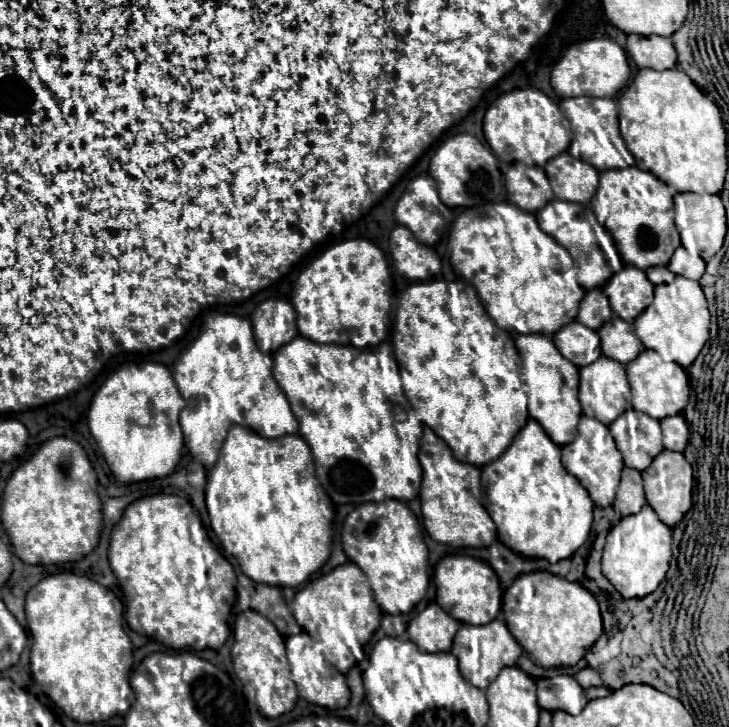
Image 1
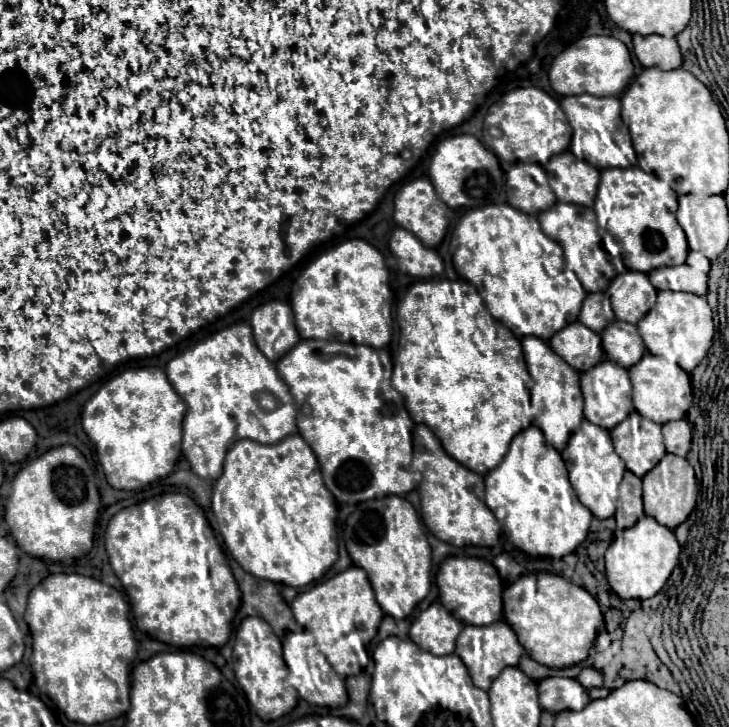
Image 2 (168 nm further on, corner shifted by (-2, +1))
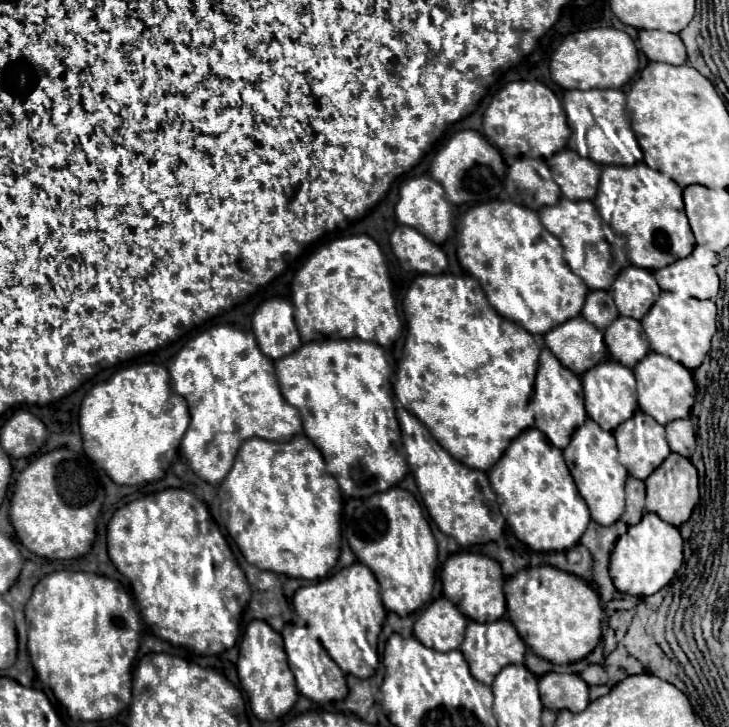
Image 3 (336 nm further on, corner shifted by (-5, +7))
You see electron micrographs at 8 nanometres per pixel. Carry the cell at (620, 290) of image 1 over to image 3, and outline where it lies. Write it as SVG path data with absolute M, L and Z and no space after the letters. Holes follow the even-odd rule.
M625 267L613 283L613 299L623 317L641 319L657 301L661 289L651 271Z

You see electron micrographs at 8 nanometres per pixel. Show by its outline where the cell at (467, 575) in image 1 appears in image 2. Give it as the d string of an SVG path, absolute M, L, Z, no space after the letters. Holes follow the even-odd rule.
M446 557L438 569L436 585L440 589L440 603L462 623L490 625L503 617L502 579L492 563L476 557Z

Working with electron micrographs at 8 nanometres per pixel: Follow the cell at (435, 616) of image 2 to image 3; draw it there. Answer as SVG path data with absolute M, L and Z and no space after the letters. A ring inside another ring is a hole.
M445 597L435 599L417 619L413 635L425 647L437 651L459 649L463 633L467 627L467 617Z

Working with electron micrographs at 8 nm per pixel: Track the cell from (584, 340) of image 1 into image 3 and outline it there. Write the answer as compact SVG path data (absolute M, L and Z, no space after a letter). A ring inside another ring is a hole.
M581 315L543 335L543 345L575 375L583 375L607 357L603 331L587 323Z

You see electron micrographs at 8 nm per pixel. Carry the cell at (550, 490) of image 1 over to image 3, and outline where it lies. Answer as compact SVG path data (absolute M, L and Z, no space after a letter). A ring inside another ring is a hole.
M531 427L513 439L503 459L487 475L499 509L519 541L533 551L565 551L579 543L591 521L589 509L567 471L563 453L551 447L539 429Z

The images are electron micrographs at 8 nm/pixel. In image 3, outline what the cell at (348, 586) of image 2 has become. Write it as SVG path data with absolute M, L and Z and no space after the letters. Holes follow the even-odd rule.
M353 563L327 579L299 587L293 595L293 607L307 623L309 631L321 641L331 659L339 665L345 675L345 683L347 675L355 675L359 679L375 675L380 658L374 647L377 647L377 637L381 633L387 611L381 603L379 583L367 565Z

